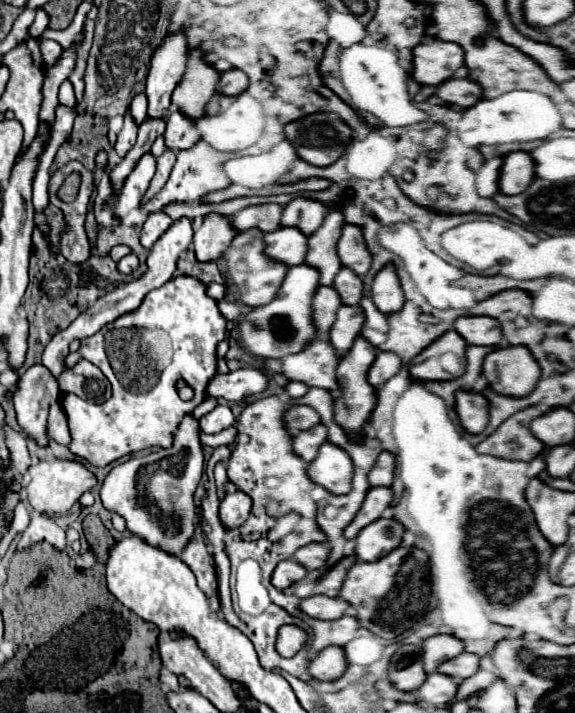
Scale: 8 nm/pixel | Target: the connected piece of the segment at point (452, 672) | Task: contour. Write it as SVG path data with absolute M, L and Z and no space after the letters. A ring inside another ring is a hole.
M463 652L455 658L451 658L449 662L443 662L437 670L441 674L447 674L447 676L453 676L453 678L469 678L473 676L477 670L479 670L479 656L477 654L471 654L471 652Z

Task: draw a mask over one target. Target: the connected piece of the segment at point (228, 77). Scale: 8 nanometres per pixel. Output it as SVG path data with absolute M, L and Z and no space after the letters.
M231 68L231 70L221 74L221 80L217 84L217 92L227 94L227 96L235 96L235 94L241 94L247 86L249 86L247 74L243 70Z

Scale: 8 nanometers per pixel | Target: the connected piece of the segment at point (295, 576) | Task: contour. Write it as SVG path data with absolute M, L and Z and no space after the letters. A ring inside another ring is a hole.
M283 560L277 564L275 572L273 572L273 578L271 578L271 584L279 590L285 590L289 588L291 584L299 582L301 578L307 576L307 570L299 564L299 562L293 562L293 560Z

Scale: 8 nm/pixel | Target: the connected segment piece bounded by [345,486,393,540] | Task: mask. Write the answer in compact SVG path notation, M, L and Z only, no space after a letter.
M387 486L371 488L367 492L367 498L365 498L361 510L353 518L353 522L345 528L345 538L349 538L349 540L355 538L367 524L371 524L377 518L381 518L383 510L391 504L391 500L393 500L393 490L391 488L387 488Z

